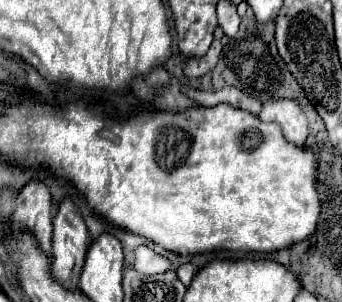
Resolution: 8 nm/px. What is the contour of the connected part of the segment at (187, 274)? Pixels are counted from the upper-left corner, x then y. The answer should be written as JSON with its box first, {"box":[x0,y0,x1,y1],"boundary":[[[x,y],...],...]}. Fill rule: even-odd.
{"box":[177,262,197,286],"boundary":[[[187,262],[187,264],[181,264],[181,266],[177,268],[177,276],[179,276],[179,280],[181,280],[185,286],[191,284],[195,272],[197,272],[197,268],[195,268],[193,264],[189,264],[189,262]]]}

